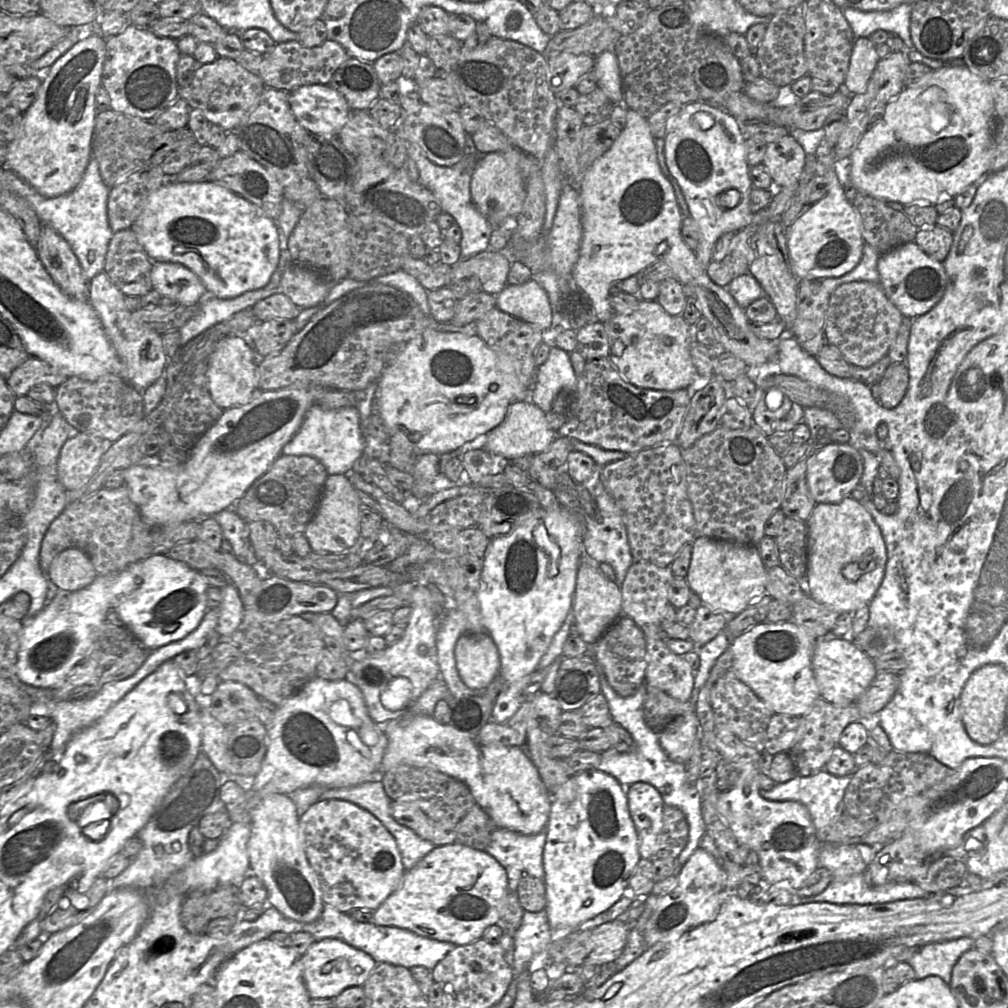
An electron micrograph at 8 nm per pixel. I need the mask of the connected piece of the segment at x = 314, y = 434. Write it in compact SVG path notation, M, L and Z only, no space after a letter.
M314 404L307 410L299 430L282 448L281 453L288 456L311 456L324 465L328 475L348 475L355 469L355 463L364 453L364 448L365 443L360 428L360 416L355 407L329 410Z

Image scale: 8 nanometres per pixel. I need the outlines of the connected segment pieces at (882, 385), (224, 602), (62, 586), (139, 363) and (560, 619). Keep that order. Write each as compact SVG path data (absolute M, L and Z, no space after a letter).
M906 362L890 363L881 379L870 386L874 399L887 409L902 401L909 387L909 368Z
M232 583L223 587L221 593L216 631L221 637L230 637L241 627L244 605L237 588Z
M68 548L60 552L47 571L50 586L59 591L83 589L90 585L97 575L89 556L78 548Z
M102 271L89 281L88 301L97 311L104 331L114 347L121 364L121 378L130 383L135 390L143 392L152 385L165 370L167 355L162 335L142 327L133 320L132 312L126 307L125 295Z
M564 507L553 511L539 509L538 513L534 513L524 523L516 527L510 533L504 536L492 538L485 551L480 578L480 588L478 592L478 601L480 605L480 611L485 632L487 632L489 636L493 639L499 652L499 675L503 680L503 688L495 699L492 711L491 720L493 720L495 723L504 723L508 721L517 712L520 704L523 701L523 678L528 676L538 668L539 661L547 651L554 635L561 628L561 625L563 624L568 612L572 611L572 602L576 587L577 571L580 562L580 556L583 550L582 533L583 529L581 521L575 513L565 509Z

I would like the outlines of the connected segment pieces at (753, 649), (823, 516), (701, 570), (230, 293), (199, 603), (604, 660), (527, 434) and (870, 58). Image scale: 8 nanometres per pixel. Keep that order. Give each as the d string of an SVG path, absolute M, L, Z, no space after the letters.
M791 621L761 623L732 640L732 670L774 714L804 716L820 698L812 656L817 640Z
M850 497L839 503L816 504L807 520L806 593L840 613L869 605L885 574L887 549L871 514Z
M699 536L692 542L691 562L685 580L691 591L701 598L703 605L715 611L722 611L729 617L734 617L766 593L767 569L762 562L757 546Z
M210 180L167 181L149 195L143 211L130 229L135 232L152 261L186 266L201 279L209 295L217 298L234 298L247 291L263 288L279 263L279 235L275 220L247 199Z
M166 554L152 555L128 567L137 577L138 584L114 609L146 650L178 641L197 628L207 611L206 591L209 587L198 571Z
M621 615L615 623L591 646L591 655L606 677L609 685L621 697L633 695L645 682L646 641L635 622Z
M530 400L510 404L504 421L486 435L485 450L498 462L509 462L527 455L546 451L556 438L549 415Z
M869 37L856 38L843 83L844 88L852 95L863 93L879 60L876 46Z

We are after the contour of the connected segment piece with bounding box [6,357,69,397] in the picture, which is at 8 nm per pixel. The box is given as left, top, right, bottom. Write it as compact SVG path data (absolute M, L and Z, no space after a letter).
M35 357L28 358L17 367L6 379L6 383L16 397L27 396L35 385L46 383L53 388L58 387L69 377L58 368Z

